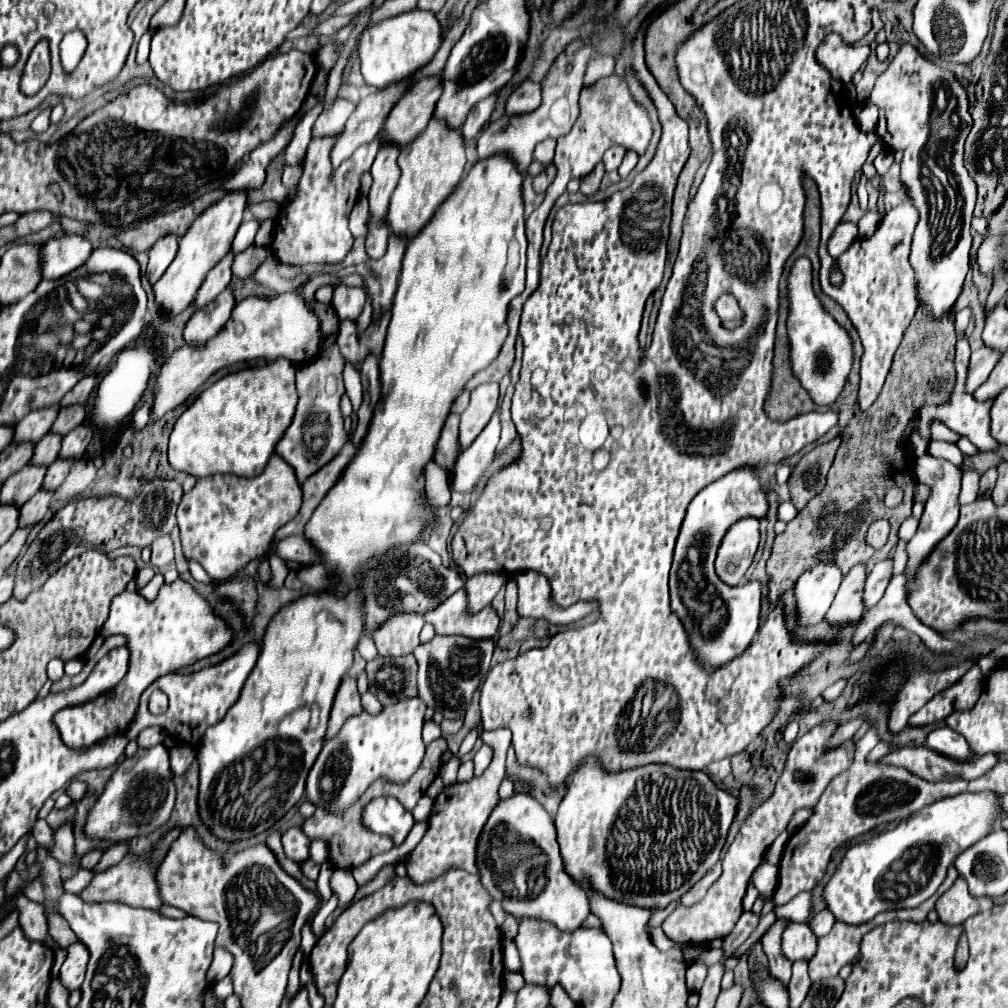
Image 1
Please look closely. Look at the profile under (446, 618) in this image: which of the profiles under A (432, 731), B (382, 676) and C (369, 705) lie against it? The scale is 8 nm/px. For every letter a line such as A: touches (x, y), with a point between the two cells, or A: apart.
A: apart
B: apart
C: apart

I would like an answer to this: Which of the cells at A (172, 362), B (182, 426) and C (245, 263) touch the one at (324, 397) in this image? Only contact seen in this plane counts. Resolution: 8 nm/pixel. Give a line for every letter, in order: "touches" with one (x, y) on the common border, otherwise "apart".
A: touches (308, 361)
B: touches (294, 410)
C: apart

